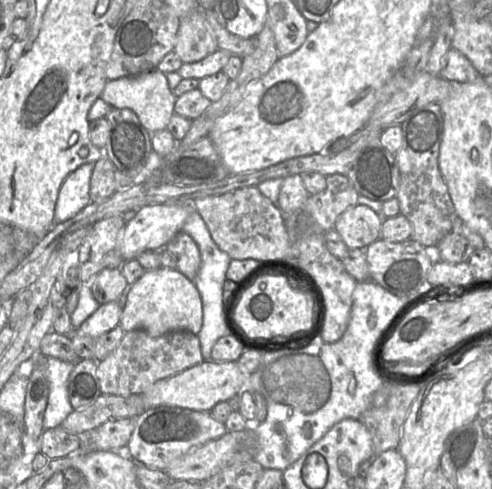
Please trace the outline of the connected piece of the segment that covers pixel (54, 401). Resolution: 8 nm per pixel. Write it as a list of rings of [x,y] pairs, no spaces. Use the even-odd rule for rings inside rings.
[[[45,357],[49,396],[43,417],[44,430],[60,426],[74,410],[69,399],[68,382],[75,364],[53,357]]]

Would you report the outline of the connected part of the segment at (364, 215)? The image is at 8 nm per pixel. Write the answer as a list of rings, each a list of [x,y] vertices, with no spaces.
[[[357,204],[337,218],[334,229],[349,249],[366,249],[380,238],[383,219],[370,207]]]

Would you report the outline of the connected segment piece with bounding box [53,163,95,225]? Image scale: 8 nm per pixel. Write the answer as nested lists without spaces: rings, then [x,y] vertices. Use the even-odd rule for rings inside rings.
[[[86,163],[71,172],[61,185],[53,225],[74,217],[91,203],[90,181],[95,163]]]

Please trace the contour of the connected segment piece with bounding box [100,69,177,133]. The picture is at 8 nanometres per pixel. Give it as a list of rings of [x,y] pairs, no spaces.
[[[158,69],[138,76],[108,80],[100,98],[113,108],[132,110],[150,133],[167,129],[175,114],[174,105],[177,99],[169,88],[166,74]]]

